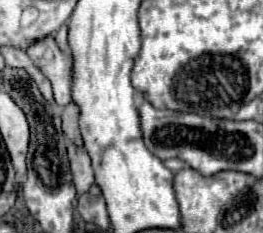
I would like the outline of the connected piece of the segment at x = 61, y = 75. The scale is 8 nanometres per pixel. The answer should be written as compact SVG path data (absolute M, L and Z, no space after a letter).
M45 38L27 50L37 68L51 80L53 96L59 106L71 102L71 56L61 52L55 38Z

